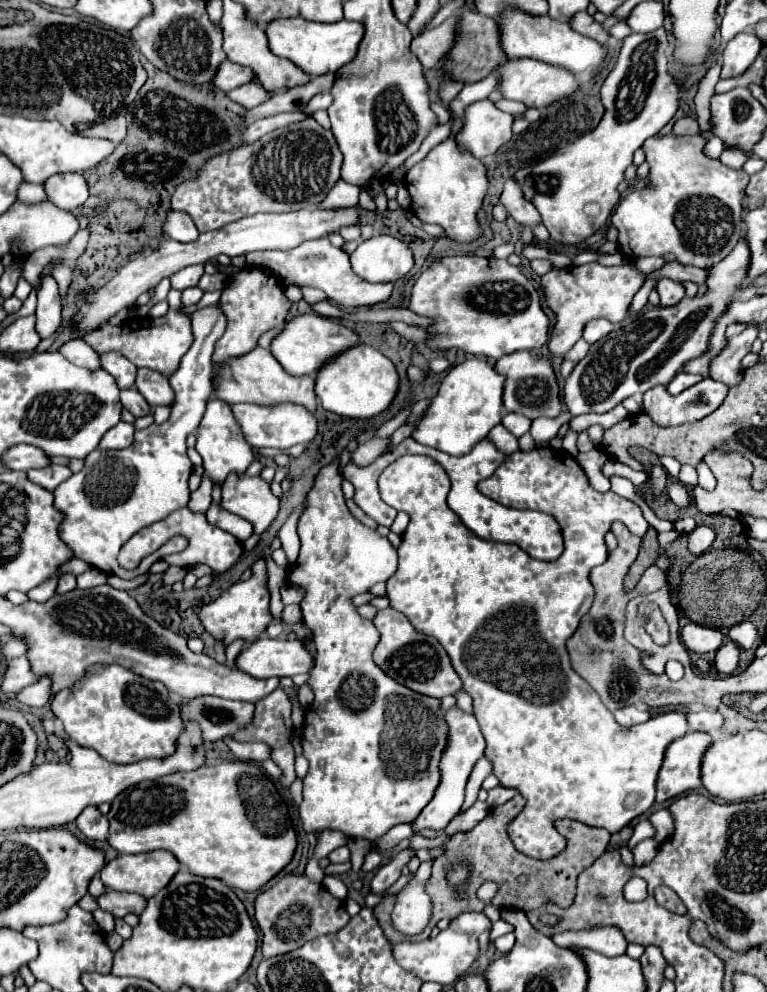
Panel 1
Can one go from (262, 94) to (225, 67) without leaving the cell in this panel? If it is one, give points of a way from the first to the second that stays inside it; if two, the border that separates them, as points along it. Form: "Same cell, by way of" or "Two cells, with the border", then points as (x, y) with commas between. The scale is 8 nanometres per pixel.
Two cells, with the border (226, 92), (230, 91), (231, 89), (234, 89), (235, 87), (238, 87), (239, 85), (244, 85), (245, 83), (252, 82)

